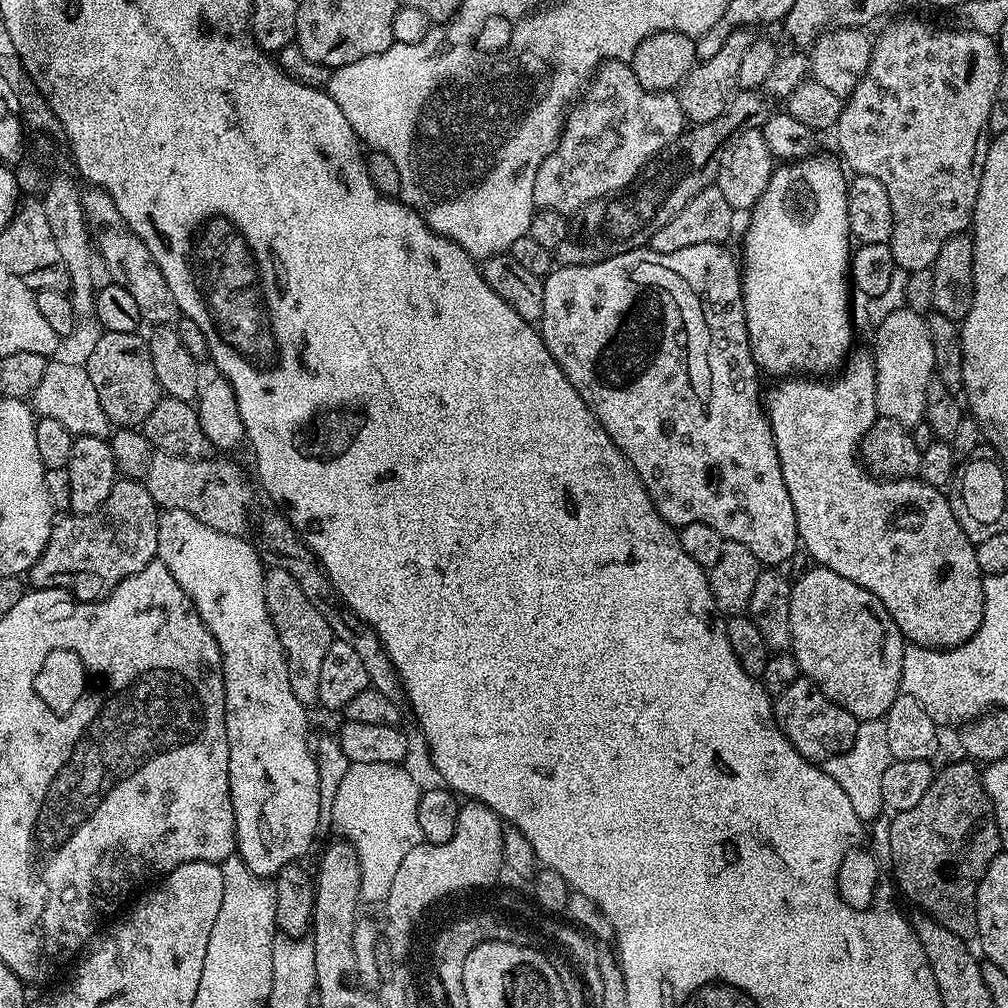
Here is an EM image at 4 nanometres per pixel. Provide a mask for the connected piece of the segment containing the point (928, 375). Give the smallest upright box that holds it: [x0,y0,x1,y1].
[875,306,937,426]

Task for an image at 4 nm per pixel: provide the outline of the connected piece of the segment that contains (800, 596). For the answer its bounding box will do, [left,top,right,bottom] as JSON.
[790,566,906,720]

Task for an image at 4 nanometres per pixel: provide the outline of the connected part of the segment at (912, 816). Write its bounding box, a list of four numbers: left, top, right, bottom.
[888,758,1002,942]

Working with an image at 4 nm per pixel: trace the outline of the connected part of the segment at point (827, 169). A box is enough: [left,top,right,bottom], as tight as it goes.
[742,154,854,377]

